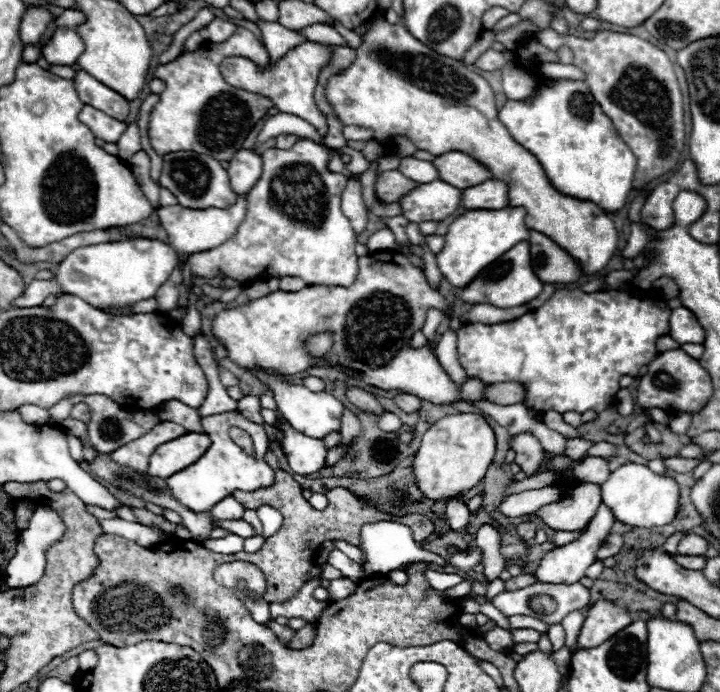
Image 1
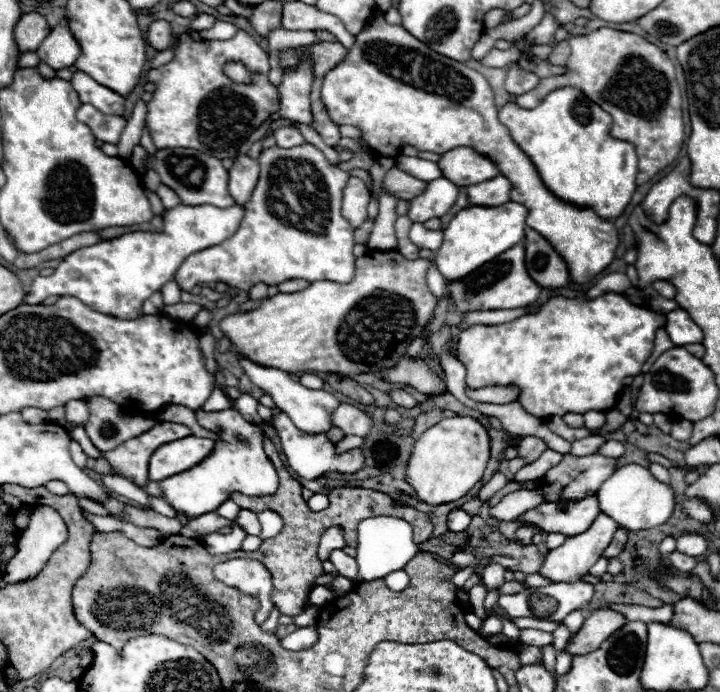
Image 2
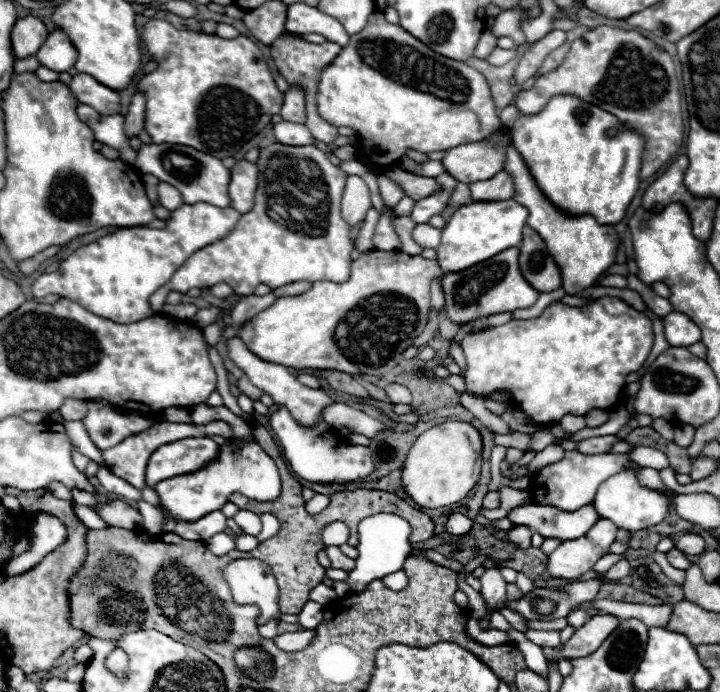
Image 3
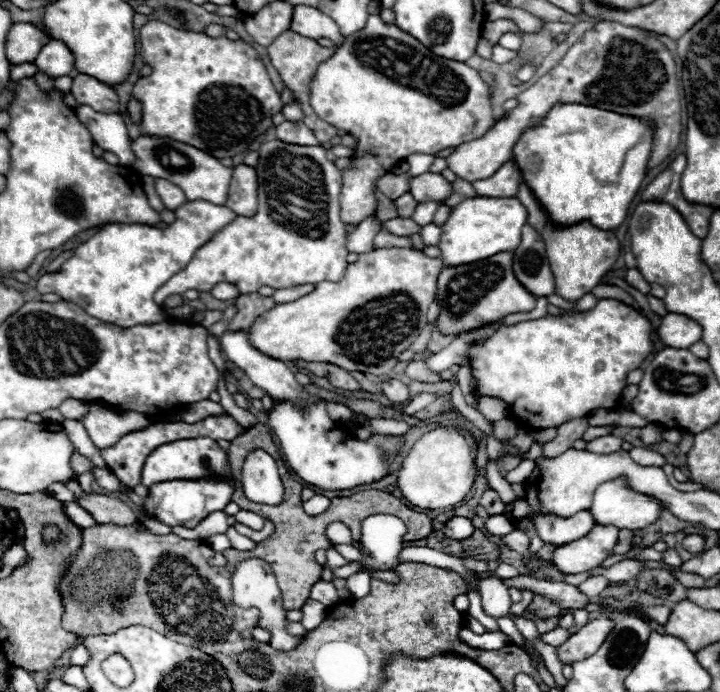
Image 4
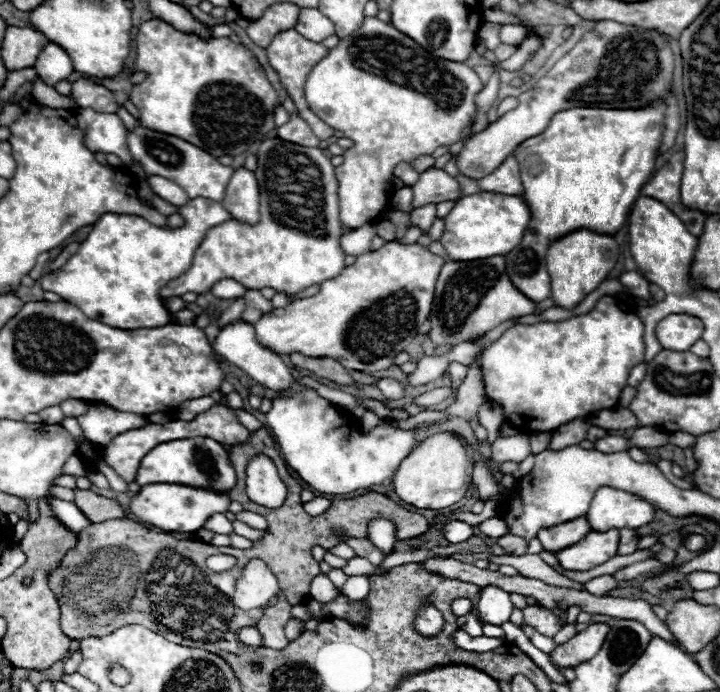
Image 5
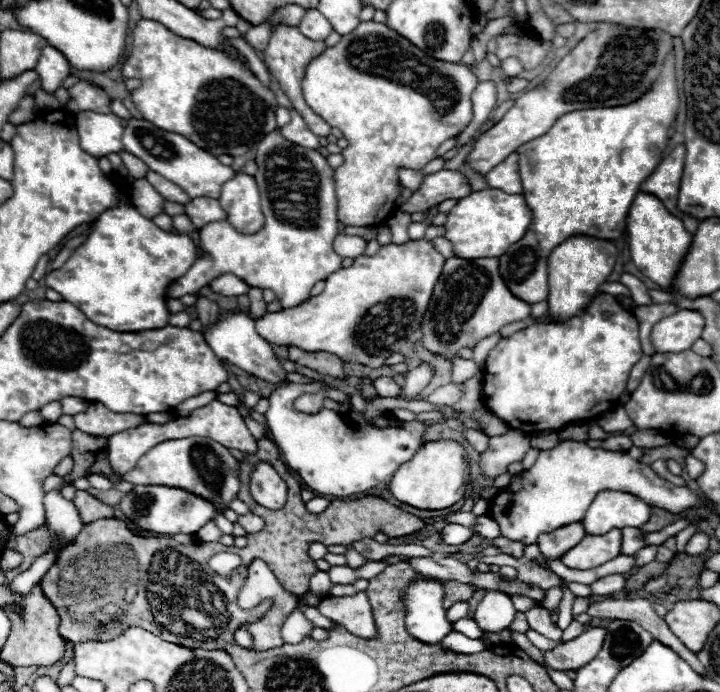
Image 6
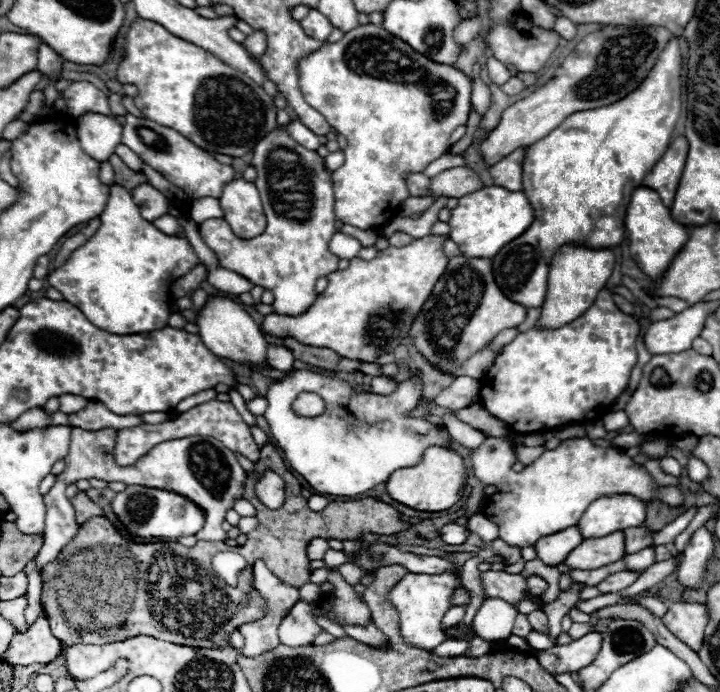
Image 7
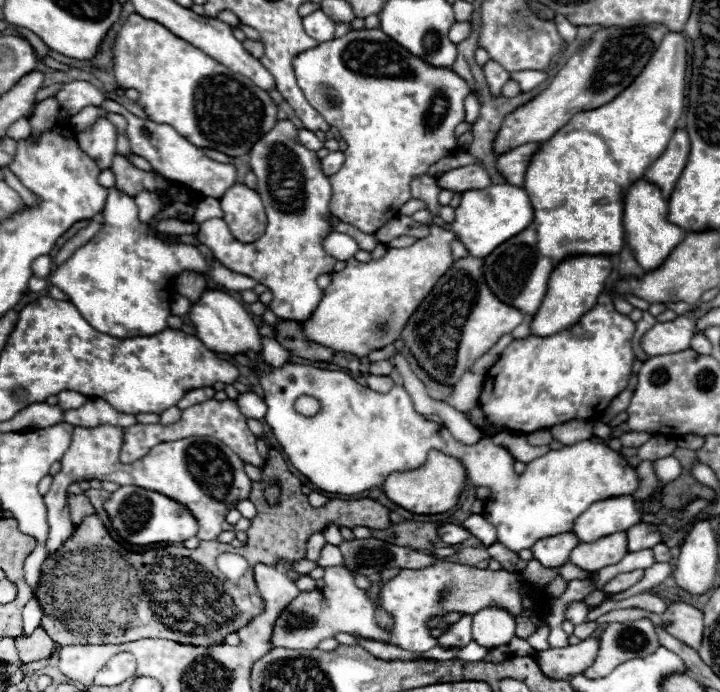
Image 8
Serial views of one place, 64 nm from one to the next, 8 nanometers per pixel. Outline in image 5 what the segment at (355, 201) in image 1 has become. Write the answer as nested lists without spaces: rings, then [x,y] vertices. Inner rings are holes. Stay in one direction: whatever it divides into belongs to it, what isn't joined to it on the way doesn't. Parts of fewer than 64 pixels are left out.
[[[366,18],[352,36],[342,38],[336,48],[328,50],[328,54],[310,70],[304,92],[308,106],[328,122],[328,126],[342,130],[344,136],[354,142],[354,146],[344,152],[344,164],[336,168],[340,222],[348,228],[360,228],[378,220],[392,198],[388,184],[394,178],[394,166],[398,162],[410,164],[418,156],[430,156],[438,146],[454,144],[464,138],[462,134],[474,120],[474,96],[480,90],[482,82],[470,66],[432,56],[412,38],[378,18]]]

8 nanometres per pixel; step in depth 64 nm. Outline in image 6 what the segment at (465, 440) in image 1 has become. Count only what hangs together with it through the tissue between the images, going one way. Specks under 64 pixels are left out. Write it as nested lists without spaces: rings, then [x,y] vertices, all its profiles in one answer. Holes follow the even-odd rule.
[[[434,440],[424,444],[412,462],[406,462],[406,466],[400,466],[394,472],[388,488],[394,494],[394,498],[404,504],[410,504],[420,510],[442,510],[456,504],[464,496],[466,484],[468,464],[464,460],[464,448],[456,442]]]

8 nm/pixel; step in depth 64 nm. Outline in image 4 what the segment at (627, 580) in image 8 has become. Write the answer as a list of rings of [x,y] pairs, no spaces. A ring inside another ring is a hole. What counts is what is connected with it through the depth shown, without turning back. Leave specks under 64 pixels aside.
[[[592,576],[592,578],[584,580],[584,582],[578,586],[578,590],[584,592],[584,594],[588,594],[590,598],[596,598],[596,596],[600,596],[600,592],[602,592],[604,588],[608,588],[610,584],[612,584],[612,582],[606,580],[604,576]]]

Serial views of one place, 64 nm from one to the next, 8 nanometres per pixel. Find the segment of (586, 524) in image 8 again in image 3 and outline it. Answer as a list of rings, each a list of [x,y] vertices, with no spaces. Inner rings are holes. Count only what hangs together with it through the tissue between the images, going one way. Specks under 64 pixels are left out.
[[[624,470],[620,474],[614,474],[612,478],[608,478],[596,490],[594,510],[596,510],[598,518],[606,518],[606,520],[614,522],[618,528],[634,532],[634,530],[644,530],[644,528],[650,528],[650,526],[662,522],[666,512],[670,510],[670,502],[668,502],[668,496],[642,488],[636,480],[634,470]]]

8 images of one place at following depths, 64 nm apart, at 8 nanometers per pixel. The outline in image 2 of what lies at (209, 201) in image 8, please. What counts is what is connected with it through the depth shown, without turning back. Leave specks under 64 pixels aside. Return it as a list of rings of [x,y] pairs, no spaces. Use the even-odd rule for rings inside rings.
[[[180,204],[164,212],[164,232],[128,232],[72,252],[52,276],[38,276],[32,282],[24,304],[38,304],[48,296],[74,296],[100,314],[122,320],[140,318],[144,300],[170,282],[190,254],[230,238],[242,218],[244,210],[236,204],[230,208]]]

